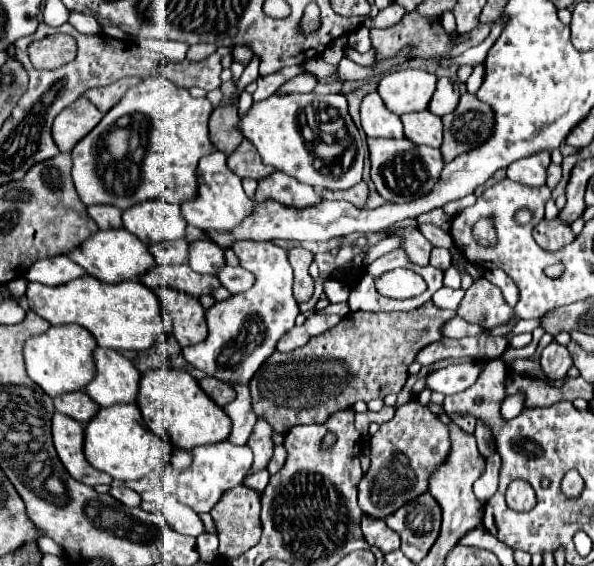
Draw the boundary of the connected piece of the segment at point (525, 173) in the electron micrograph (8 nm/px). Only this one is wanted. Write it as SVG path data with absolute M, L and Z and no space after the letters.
M536 152L528 158L520 158L512 162L506 172L508 178L526 186L544 186L546 184L546 168L550 164L550 152Z

